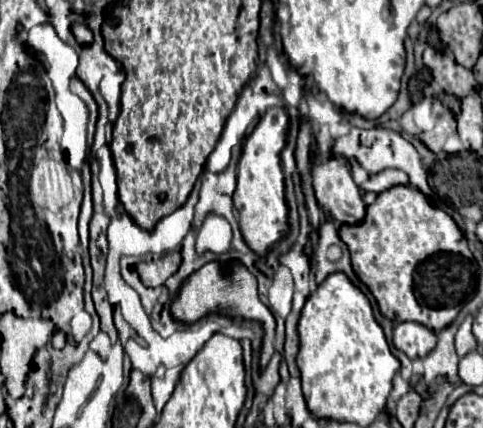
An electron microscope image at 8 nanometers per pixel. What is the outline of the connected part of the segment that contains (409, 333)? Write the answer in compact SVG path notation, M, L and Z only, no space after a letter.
M403 322L397 324L393 332L393 344L397 350L405 352L411 360L427 356L435 344L437 344L437 334L417 322Z

